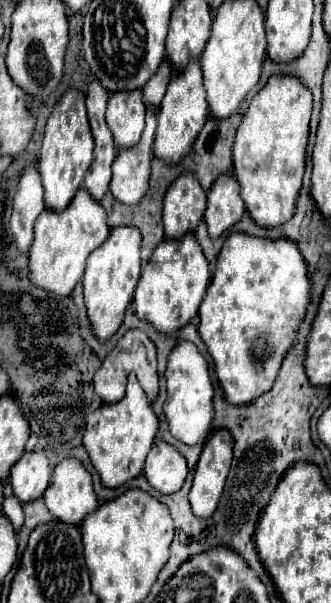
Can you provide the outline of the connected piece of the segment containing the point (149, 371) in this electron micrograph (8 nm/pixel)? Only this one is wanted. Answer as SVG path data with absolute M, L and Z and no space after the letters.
M129 329L119 343L115 345L115 349L103 359L103 365L97 369L95 377L93 377L93 385L97 395L105 401L105 403L115 403L123 397L125 391L125 383L127 383L127 375L135 373L143 391L147 393L149 401L155 399L157 391L159 391L159 377L157 377L157 357L155 357L155 345L153 341L147 337L145 331L141 329Z

